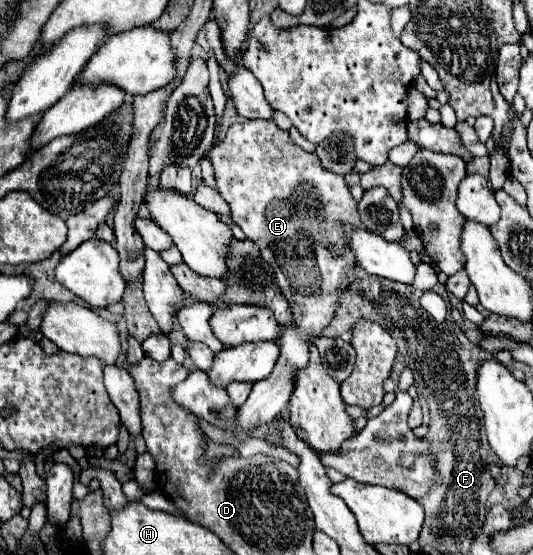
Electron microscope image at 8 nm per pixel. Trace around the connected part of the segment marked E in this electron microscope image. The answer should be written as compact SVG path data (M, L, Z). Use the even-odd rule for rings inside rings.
M248 120L230 126L226 130L226 138L216 148L212 148L208 156L214 166L214 176L216 176L220 196L232 208L232 220L244 230L244 234L254 244L258 244L262 260L274 268L276 284L292 308L292 328L288 328L278 342L280 358L272 374L254 384L248 400L238 410L234 436L248 438L250 428L272 420L288 406L296 382L294 376L302 368L306 368L306 362L310 360L310 350L308 350L310 344L314 344L320 332L330 324L340 304L340 296L356 280L354 274L356 256L350 250L346 232L352 228L366 230L366 226L360 220L358 202L352 198L348 186L344 184L344 178L322 168L316 154L304 152L300 146L292 142L288 132L282 132L270 120Z

